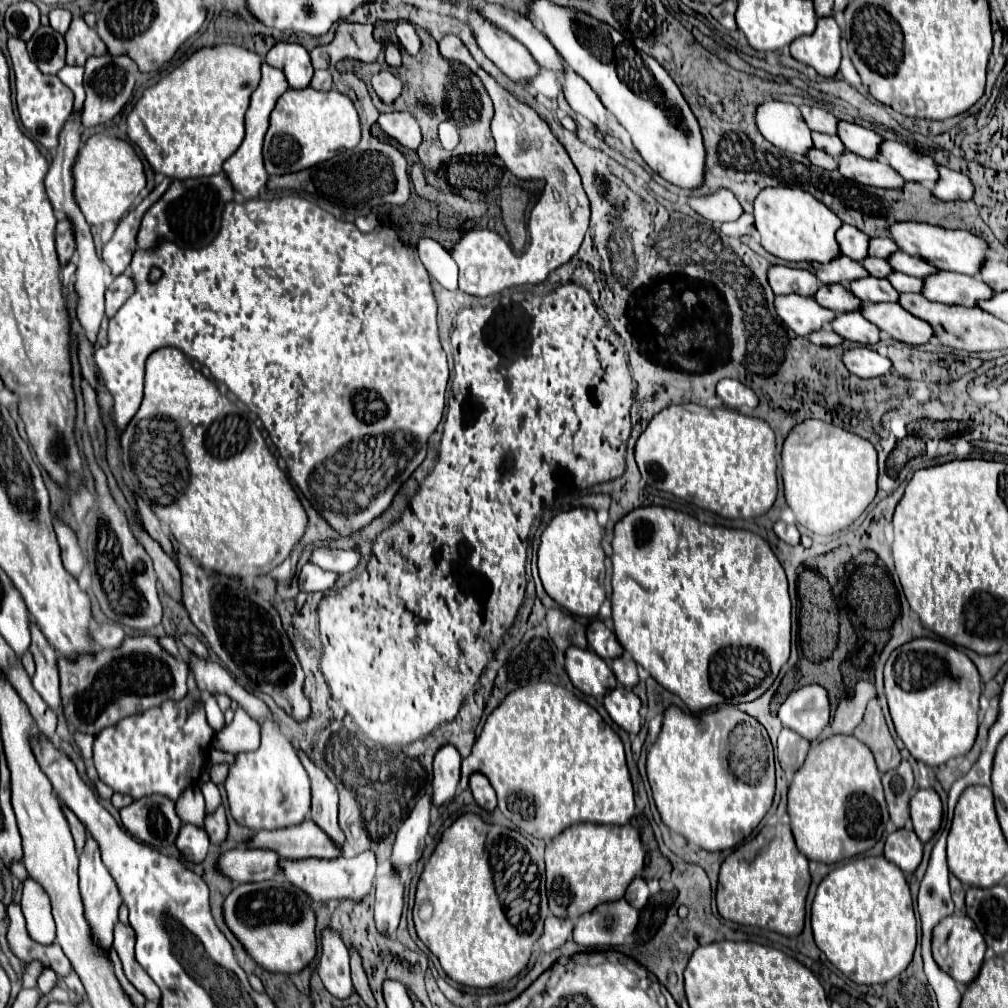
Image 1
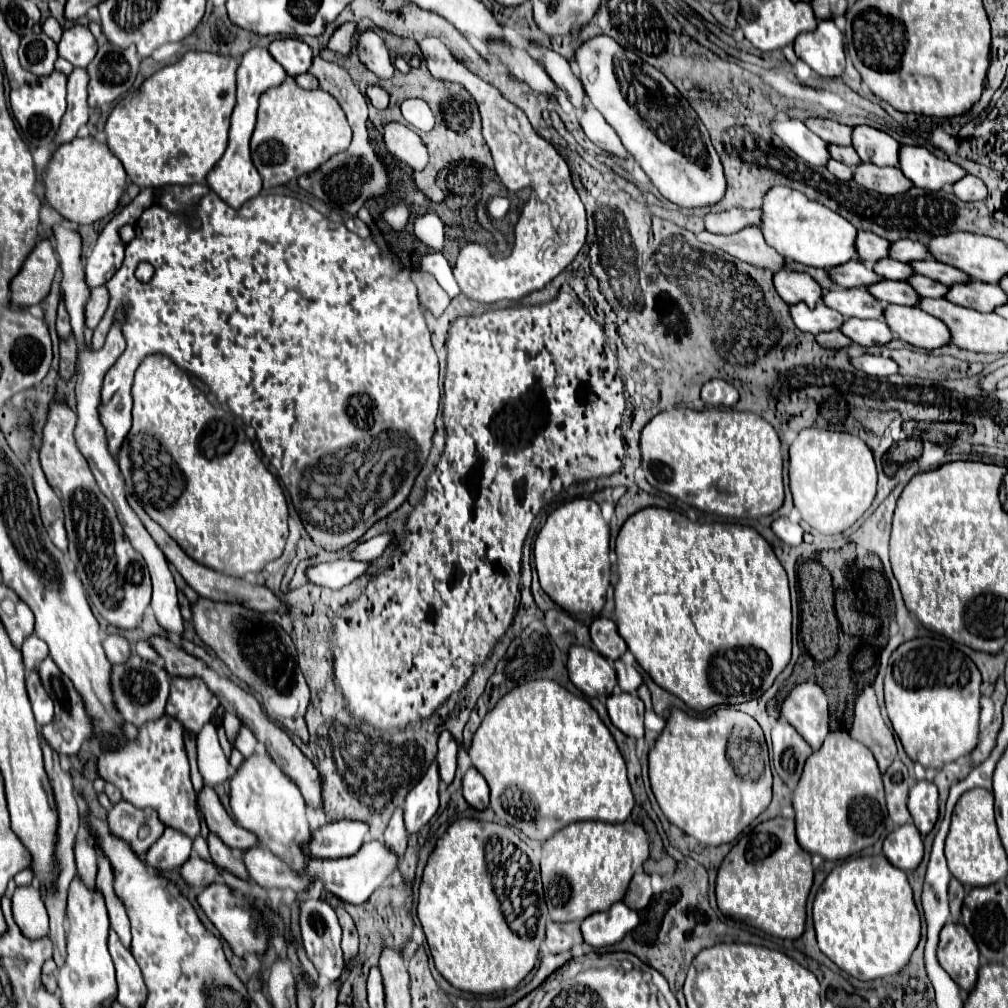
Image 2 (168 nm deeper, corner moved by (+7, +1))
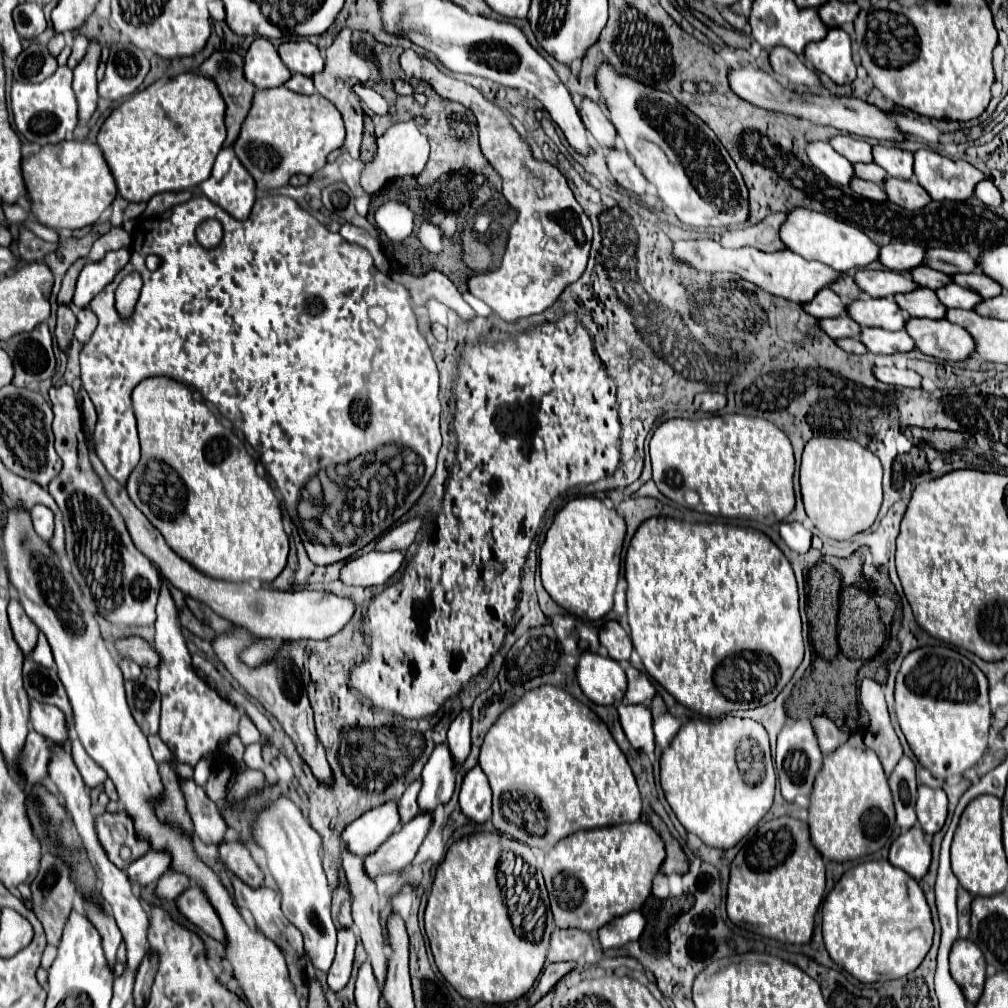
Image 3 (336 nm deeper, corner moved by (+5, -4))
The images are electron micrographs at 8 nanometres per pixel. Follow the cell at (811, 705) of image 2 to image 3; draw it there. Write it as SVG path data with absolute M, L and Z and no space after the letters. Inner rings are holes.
M816 716L812 718L812 724L816 728L816 734L818 734L818 744L820 744L820 750L824 754L830 754L834 752L838 746L842 746L848 736L844 732L840 732L836 728L836 724L832 720L828 720L826 716Z

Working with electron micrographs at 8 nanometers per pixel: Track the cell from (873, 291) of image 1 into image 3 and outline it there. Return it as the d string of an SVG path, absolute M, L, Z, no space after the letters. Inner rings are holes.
M918 288L916 292L910 292L910 294L898 294L896 302L910 316L936 318L936 320L942 320L946 316L946 306L938 300L936 292L928 288Z

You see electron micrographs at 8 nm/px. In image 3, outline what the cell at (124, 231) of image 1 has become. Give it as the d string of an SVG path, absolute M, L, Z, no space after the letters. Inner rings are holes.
M126 248L108 252L108 256L104 256L104 260L100 264L96 262L88 262L76 282L76 290L74 290L74 298L72 304L80 310L86 308L90 304L90 300L106 286L112 282L112 278L116 276L116 272L120 268L124 268L124 264L129 262L131 251Z

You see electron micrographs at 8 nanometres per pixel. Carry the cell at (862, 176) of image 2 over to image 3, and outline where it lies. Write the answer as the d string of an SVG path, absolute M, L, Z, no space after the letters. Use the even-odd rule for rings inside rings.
M888 178L884 182L884 188L888 192L890 202L894 202L906 210L922 210L930 202L928 192L916 180Z

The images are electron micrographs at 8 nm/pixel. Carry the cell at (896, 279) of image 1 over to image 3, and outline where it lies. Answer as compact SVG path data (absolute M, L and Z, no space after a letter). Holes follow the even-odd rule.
M948 284L944 288L936 290L938 300L946 306L946 308L964 308L964 310L974 310L980 302L982 296L968 290L968 288L960 288L958 284Z

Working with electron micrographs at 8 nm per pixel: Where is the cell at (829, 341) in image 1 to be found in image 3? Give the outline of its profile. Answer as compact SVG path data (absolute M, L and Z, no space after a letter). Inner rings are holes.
M844 338L844 340L836 340L840 344L840 348L844 348L846 352L852 352L852 354L866 354L868 348L858 340L858 338Z

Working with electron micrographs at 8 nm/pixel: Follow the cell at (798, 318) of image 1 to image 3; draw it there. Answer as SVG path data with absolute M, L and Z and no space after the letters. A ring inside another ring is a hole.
M848 314L838 316L838 318L824 318L824 320L820 320L820 326L834 340L838 340L838 338L858 338L860 332L862 332L862 326L856 324Z

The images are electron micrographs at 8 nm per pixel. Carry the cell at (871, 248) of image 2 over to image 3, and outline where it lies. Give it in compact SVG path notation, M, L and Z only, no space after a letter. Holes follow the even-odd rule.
M886 244L880 250L880 262L894 272L908 272L912 268L924 266L926 262L926 248L918 244Z

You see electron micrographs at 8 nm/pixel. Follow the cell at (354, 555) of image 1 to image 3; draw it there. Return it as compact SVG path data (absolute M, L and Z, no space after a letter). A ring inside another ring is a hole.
M416 516L416 518L410 518L408 522L392 528L390 532L386 532L380 540L378 540L378 546L376 550L380 552L386 552L386 550L392 550L392 548L408 548L414 538L416 538L416 532L422 528L422 518Z

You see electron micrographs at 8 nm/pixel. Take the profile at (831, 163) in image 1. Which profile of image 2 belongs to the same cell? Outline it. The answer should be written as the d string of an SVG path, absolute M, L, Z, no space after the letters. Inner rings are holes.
M830 159L828 163L826 163L826 169L832 173L832 175L836 175L838 179L852 179L852 167L846 167L844 163L838 163L838 161L834 161L834 159Z

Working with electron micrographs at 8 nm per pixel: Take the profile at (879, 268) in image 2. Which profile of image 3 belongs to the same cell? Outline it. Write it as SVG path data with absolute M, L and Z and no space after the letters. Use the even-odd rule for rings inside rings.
M914 268L912 272L912 278L924 286L924 288L932 288L932 290L938 290L942 288L944 284L952 284L952 276L944 274L944 272L938 272L938 270L932 270L932 268Z

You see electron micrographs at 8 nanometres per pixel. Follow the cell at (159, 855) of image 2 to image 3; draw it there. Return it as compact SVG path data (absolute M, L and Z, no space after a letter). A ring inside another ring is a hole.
M146 852L142 858L126 868L126 874L130 882L146 886L156 882L164 872L168 872L168 860L170 856L166 852Z

